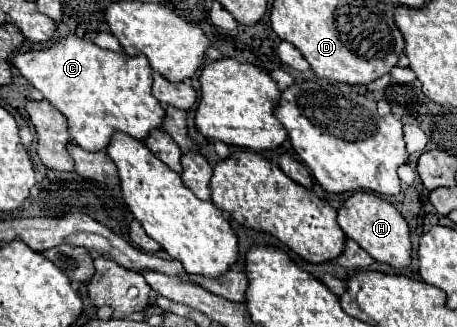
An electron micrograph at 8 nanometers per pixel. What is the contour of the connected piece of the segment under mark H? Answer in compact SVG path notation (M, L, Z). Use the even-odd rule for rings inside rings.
M355 192L339 208L339 226L353 238L371 258L385 262L393 268L405 268L411 260L411 240L409 226L403 214L385 198L379 198L373 192Z

